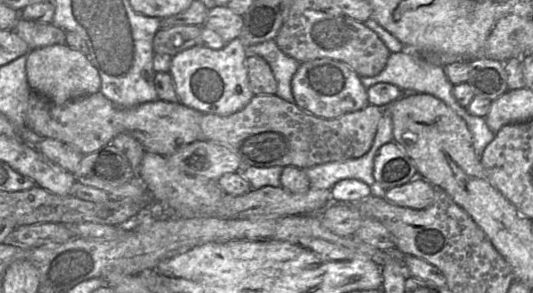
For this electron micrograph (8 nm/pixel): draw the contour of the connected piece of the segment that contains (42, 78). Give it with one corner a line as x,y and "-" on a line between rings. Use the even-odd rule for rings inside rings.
54,44
30,50
26,62
27,82
37,92
57,105
100,91
101,78
88,56
67,44

